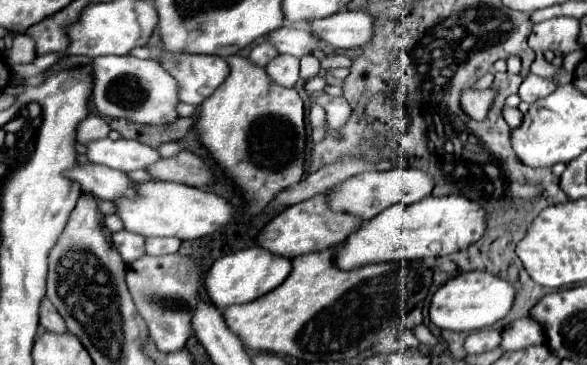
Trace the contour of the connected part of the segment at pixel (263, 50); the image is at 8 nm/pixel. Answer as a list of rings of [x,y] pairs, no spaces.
[[[264,40],[262,44],[258,44],[258,46],[252,48],[252,52],[250,52],[248,58],[250,58],[254,64],[258,64],[258,66],[266,66],[272,58],[276,58],[276,54],[280,54],[280,52],[272,46],[272,42]]]

